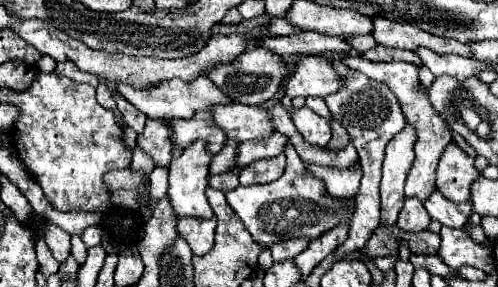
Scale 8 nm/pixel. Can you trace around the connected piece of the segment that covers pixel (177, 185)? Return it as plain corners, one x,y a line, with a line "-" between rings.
196,140
194,144
190,144
188,148
182,150
182,156
174,158
170,162
170,188
168,188
168,196
170,202
178,214
178,218
182,216
200,216
200,218
212,218
214,212
206,200
206,188
208,188
208,176
210,176
210,160
212,154
206,150
206,142
204,140

